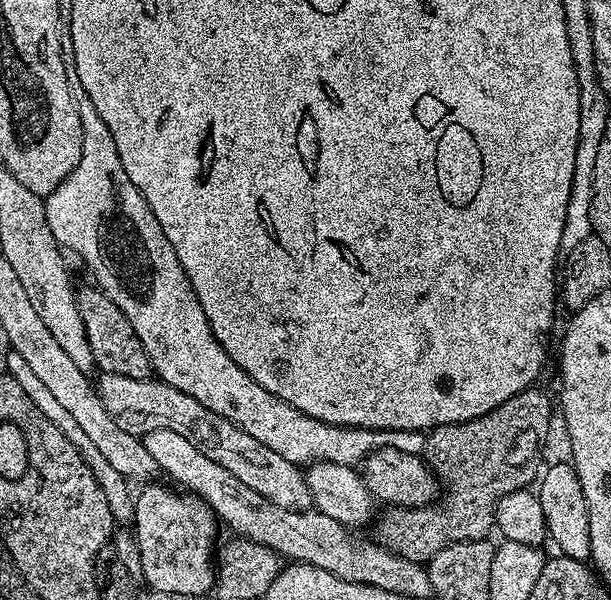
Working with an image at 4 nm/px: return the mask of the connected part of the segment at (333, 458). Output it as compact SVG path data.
M80 95L78 102L83 131L81 158L73 171L63 179L61 186L57 186L57 190L53 190L45 198L47 221L51 226L51 233L54 234L60 246L64 249L72 248L93 271L99 272L103 268L104 282L102 283L110 289L111 301L123 311L125 318L129 318L137 338L141 338L141 346L145 346L145 354L149 354L154 375L169 386L179 388L185 394L197 398L197 402L201 402L209 410L229 418L249 434L253 434L257 442L265 442L269 450L277 450L281 458L300 466L307 466L321 460L355 466L379 448L402 446L408 450L422 449L425 436L419 430L400 432L374 428L344 428L338 424L327 424L323 420L313 418L262 388L248 372L241 366L237 366L237 362L233 362L233 358L229 358L221 342L217 342L209 326L209 318L205 318L205 310L201 310L201 302L197 302L197 294L169 238L165 238L161 222L157 222L141 190L137 190L137 186L129 180L129 174L125 174L125 166L121 166L121 158L117 154L117 142L113 142L113 134L109 134L109 126L101 122L88 96Z

